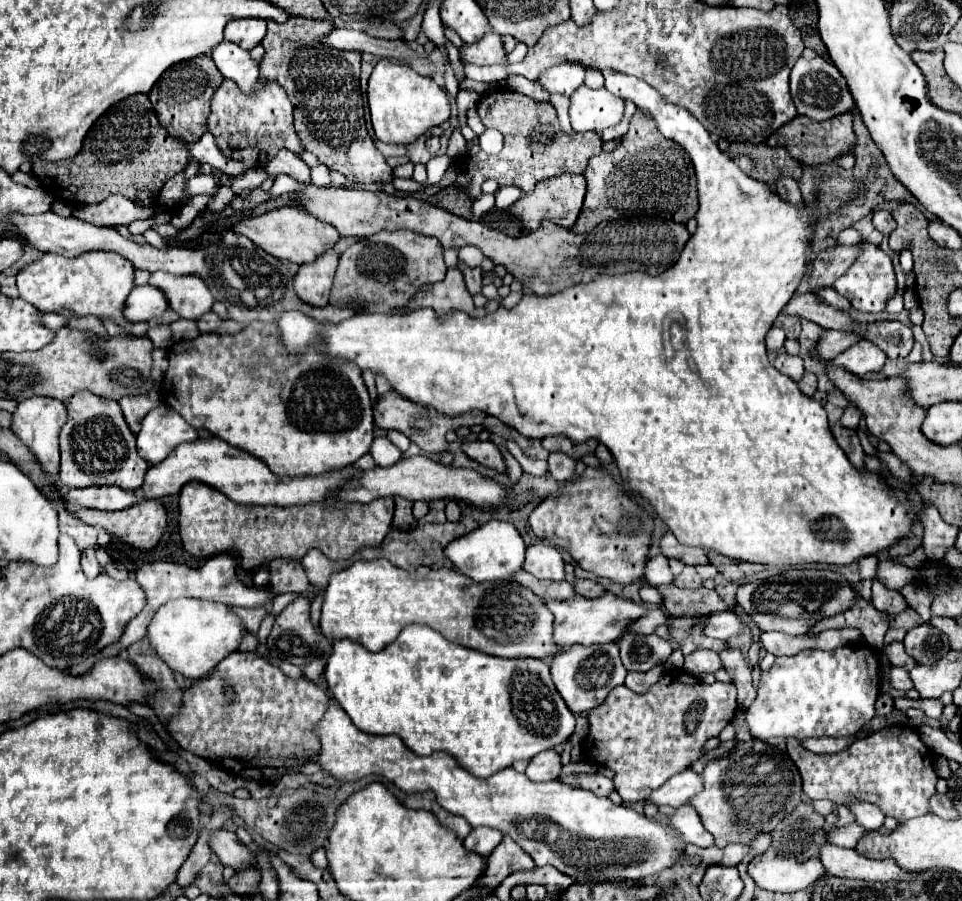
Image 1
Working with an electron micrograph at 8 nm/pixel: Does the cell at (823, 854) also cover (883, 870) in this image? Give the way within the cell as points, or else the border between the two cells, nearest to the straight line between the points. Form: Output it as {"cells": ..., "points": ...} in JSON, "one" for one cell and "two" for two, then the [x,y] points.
{"cells":"one","points":[[852,868]]}

